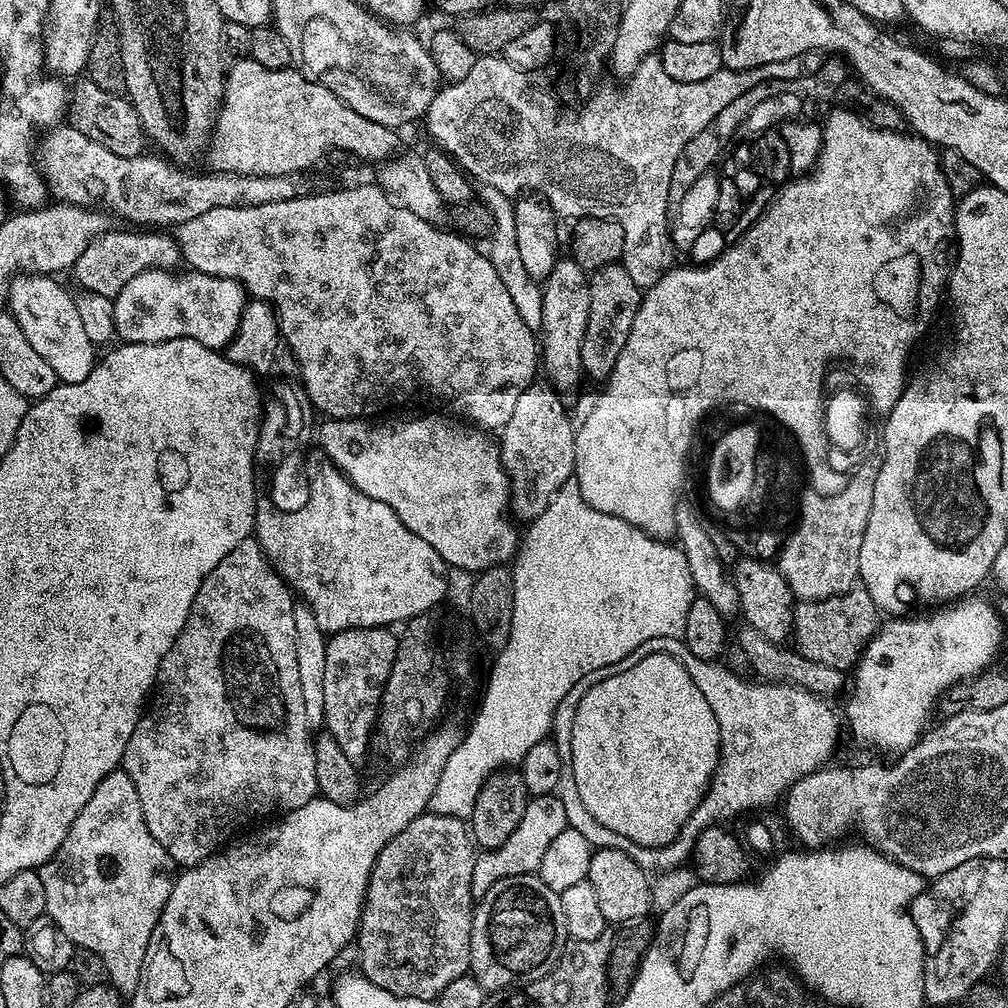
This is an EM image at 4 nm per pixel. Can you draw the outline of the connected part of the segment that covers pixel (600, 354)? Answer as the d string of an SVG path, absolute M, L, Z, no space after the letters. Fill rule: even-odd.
M617 262L600 268L588 277L590 286L590 318L586 334L582 338L583 375L592 380L607 381L608 376L618 366L618 358L630 338L634 326L634 314L642 299L642 289L634 286L634 278L626 274L623 263Z

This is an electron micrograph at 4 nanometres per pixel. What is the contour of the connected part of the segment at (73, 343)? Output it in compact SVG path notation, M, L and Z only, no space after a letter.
M17 274L8 286L7 307L22 326L22 334L38 355L54 370L61 384L77 384L92 373L98 363L97 349L86 338L86 329L78 314L76 296L68 293L52 274Z

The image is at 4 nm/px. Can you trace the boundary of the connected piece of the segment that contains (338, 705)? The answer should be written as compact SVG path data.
M387 627L382 628L347 628L341 632L331 633L326 644L326 671L323 677L323 701L325 714L323 727L342 746L346 758L357 762L370 752L370 741L374 736L376 718L380 711L380 695L384 692L384 683L392 665L396 662L396 646L398 643L395 635L391 636Z

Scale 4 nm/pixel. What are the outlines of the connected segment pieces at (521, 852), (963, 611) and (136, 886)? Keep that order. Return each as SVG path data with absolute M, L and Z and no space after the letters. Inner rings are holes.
M559 795L533 796L526 806L526 814L522 814L522 822L518 822L518 830L502 842L502 846L481 851L474 862L474 878L472 879L473 897L479 898L494 886L494 882L502 882L502 878L511 876L531 876L539 873L542 866L542 854L546 854L550 842L562 834L568 827L566 809L562 807Z
M964 598L951 606L941 607L944 609L933 616L916 616L913 620L896 618L893 624L885 623L881 627L864 647L860 663L854 669L856 689L844 708L848 715L847 731L849 728L854 735L860 736L862 743L872 748L880 748L884 744L886 751L903 754L929 731L933 723L932 703L939 698L940 692L947 693L961 682L971 681L993 667L992 659L1004 640L1004 624L986 601L972 599L976 598Z
M117 770L106 778L102 778L102 782L98 782L98 790L94 790L90 802L86 802L86 806L82 806L78 818L74 818L74 822L70 826L62 846L58 846L55 854L45 864L40 865L38 873L42 880L43 889L46 892L45 913L48 919L58 925L62 930L62 934L66 934L66 938L70 938L70 942L76 948L94 950L94 954L101 956L102 962L106 962L109 981L117 992L121 994L135 992L142 978L146 950L150 946L150 938L154 934L154 926L158 926L160 915L166 906L166 898L170 898L170 890L176 881L178 865L170 858L170 854L166 854L162 842L158 842L158 838L154 838L154 834L150 834L150 830L146 826L146 818L142 814L142 802L138 798L138 790L134 790L134 782L130 782L130 778L126 773L122 770Z

